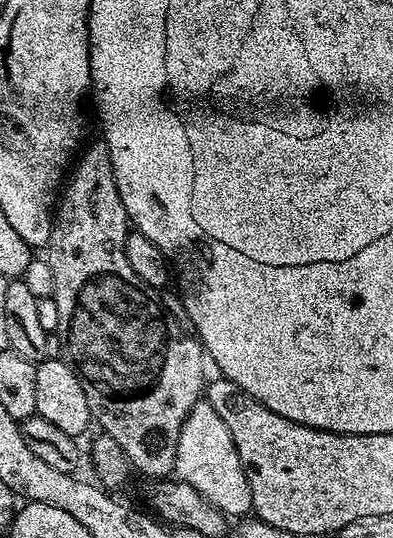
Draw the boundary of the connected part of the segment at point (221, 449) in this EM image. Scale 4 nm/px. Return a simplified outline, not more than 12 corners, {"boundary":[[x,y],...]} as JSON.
{"boundary":[[196,402],[174,473],[222,514],[252,513],[233,436]]}

